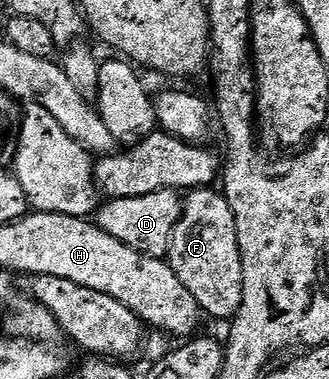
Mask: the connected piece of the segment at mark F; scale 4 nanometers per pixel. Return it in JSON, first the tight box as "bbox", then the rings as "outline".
{"bbox":[167,189,244,322],"outline":[[[192,189],[184,197],[182,216],[171,235],[167,261],[197,300],[200,311],[224,322],[234,319],[244,294],[243,263],[237,246],[236,218],[220,191]]]}

